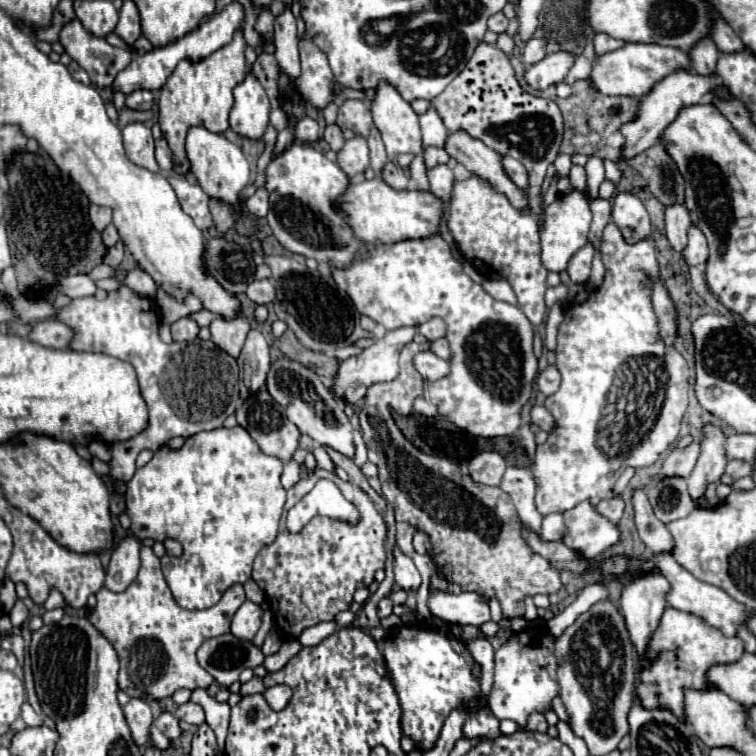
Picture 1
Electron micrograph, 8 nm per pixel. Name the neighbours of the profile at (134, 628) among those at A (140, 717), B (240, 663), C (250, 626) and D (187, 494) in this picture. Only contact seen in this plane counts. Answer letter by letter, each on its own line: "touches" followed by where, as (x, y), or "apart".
A: touches (141, 697)
B: touches (197, 656)
C: touches (235, 613)
D: touches (186, 607)

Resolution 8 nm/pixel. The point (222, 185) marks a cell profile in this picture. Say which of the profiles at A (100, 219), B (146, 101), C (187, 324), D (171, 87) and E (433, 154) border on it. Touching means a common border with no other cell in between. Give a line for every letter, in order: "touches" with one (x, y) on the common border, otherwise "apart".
A: apart
B: apart
C: apart
D: touches (186, 135)
E: apart

